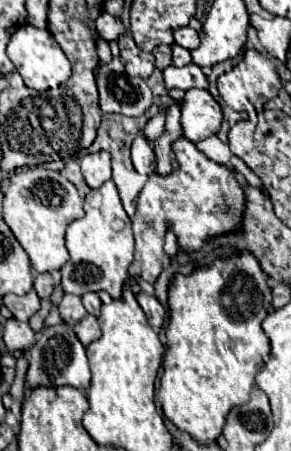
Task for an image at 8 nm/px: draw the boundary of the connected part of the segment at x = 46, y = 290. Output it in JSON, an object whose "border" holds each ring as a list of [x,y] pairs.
{"border":[[[36,274],[34,278],[34,290],[38,294],[38,298],[48,298],[54,290],[54,280],[50,274]]]}

